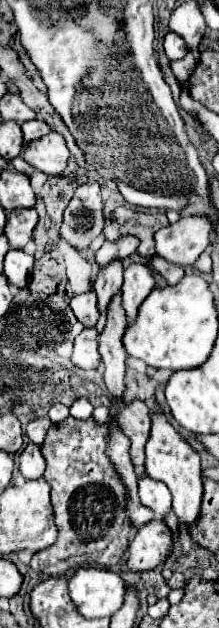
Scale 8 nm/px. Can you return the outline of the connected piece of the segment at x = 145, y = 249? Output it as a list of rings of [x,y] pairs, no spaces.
[[[117,208],[113,212],[113,222],[111,226],[103,232],[107,240],[117,240],[119,236],[133,234],[141,240],[137,252],[145,258],[151,258],[155,254],[155,242],[153,234],[155,230],[163,228],[167,224],[167,218],[163,212],[157,214],[139,214],[131,208]]]

